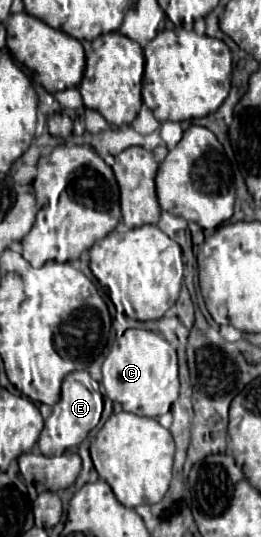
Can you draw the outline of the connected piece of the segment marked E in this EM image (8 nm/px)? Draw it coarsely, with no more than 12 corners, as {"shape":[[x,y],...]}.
{"shape":[[85,370],[70,373],[38,441],[44,455],[80,445],[104,401]]}

